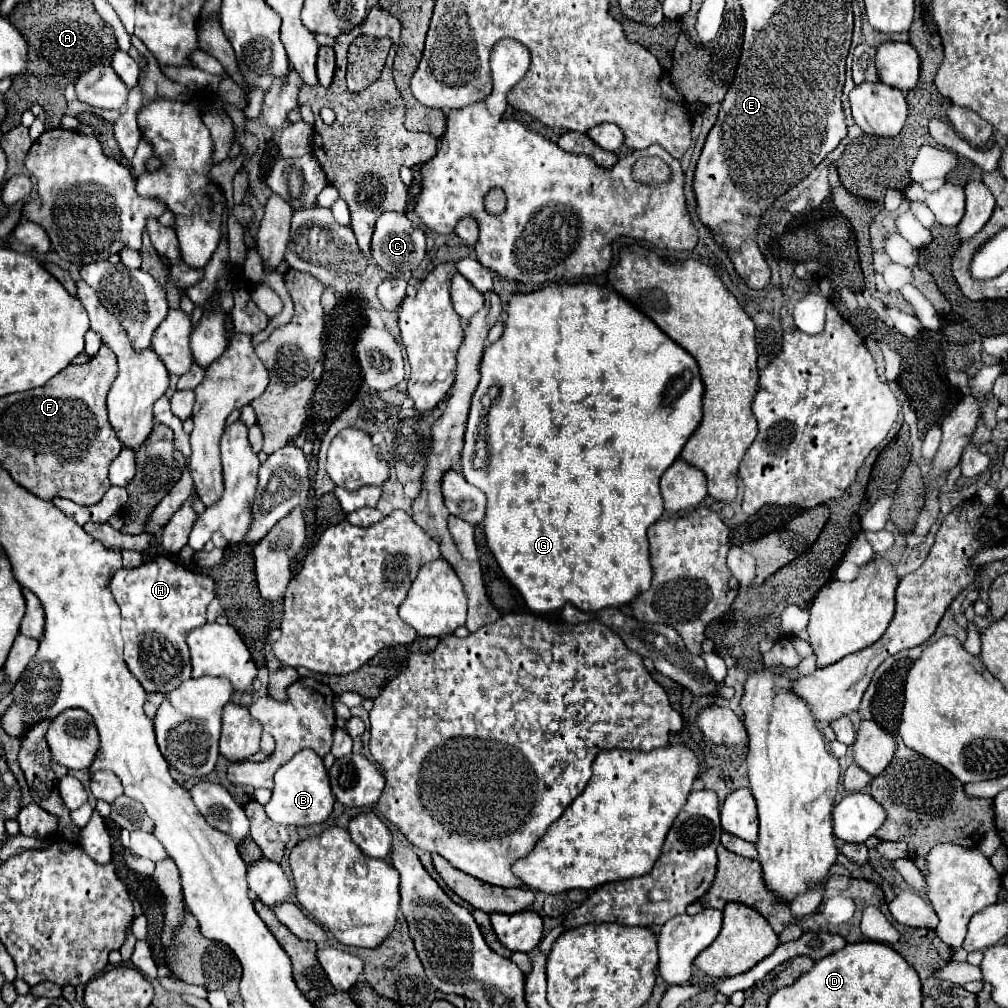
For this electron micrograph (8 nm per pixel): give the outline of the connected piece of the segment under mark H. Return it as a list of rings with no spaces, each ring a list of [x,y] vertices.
[[[158,557],[134,569],[118,569],[110,579],[110,591],[122,609],[126,665],[146,693],[170,693],[190,679],[186,635],[206,623],[206,607],[214,599],[214,581],[180,567],[168,557]]]

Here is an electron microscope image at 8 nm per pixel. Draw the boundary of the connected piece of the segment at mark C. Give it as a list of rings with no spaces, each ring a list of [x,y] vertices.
[[[404,213],[380,215],[372,237],[372,257],[378,267],[382,267],[388,273],[410,273],[418,269],[424,255],[426,255],[426,235],[418,223],[410,221]]]

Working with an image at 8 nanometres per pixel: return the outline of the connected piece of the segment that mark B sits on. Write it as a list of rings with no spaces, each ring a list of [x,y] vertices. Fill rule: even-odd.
[[[298,751],[288,763],[284,763],[274,775],[272,799],[264,807],[268,817],[280,825],[308,827],[314,823],[324,823],[334,807],[334,795],[330,791],[328,773],[322,759],[314,751]]]

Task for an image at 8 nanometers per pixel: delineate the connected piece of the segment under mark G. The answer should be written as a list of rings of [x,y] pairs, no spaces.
[[[594,283],[576,285],[548,285],[530,293],[512,293],[506,305],[506,321],[502,337],[492,343],[482,357],[482,379],[472,397],[472,411],[468,417],[468,431],[462,451],[462,471],[470,485],[486,491],[488,511],[484,531],[490,551],[500,569],[522,593],[526,605],[536,613],[558,611],[566,603],[582,611],[598,611],[604,607],[628,605],[640,591],[648,589],[652,567],[648,563],[646,531],[656,523],[664,511],[660,495],[662,473],[680,457],[682,447],[702,421],[704,383],[696,359],[676,345],[650,317],[630,305],[628,299],[614,289]]]

